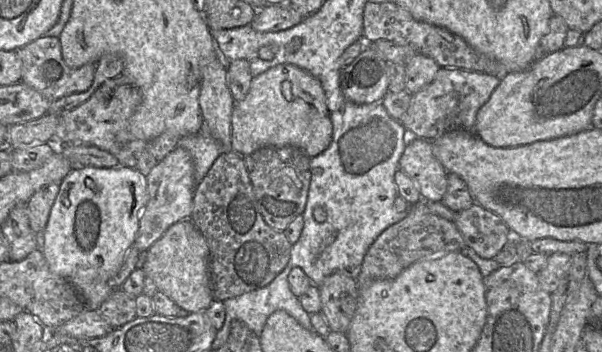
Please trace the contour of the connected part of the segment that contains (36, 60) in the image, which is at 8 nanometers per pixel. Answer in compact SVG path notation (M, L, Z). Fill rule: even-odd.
M42 36L17 52L22 61L21 82L40 92L50 102L73 93L84 92L92 85L96 65L87 63L78 68L70 68L62 57L59 37Z

